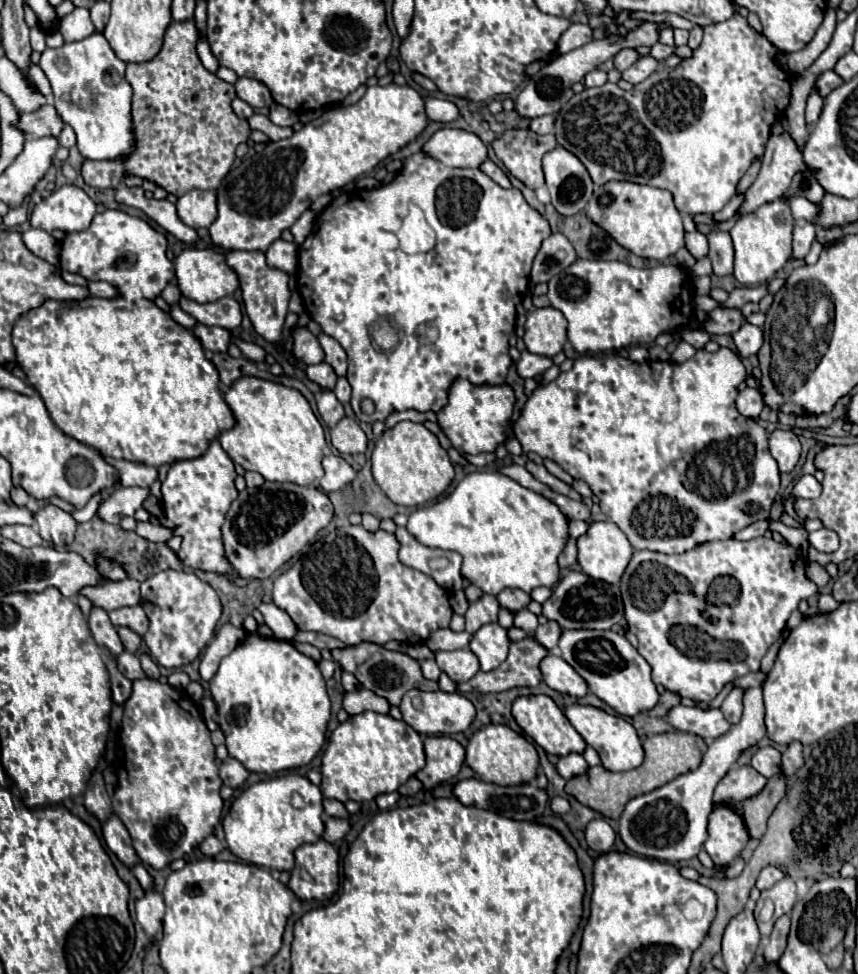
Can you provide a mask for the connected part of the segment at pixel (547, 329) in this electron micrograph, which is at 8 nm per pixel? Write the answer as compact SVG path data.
M537 308L527 316L525 346L531 354L553 358L567 342L567 320L555 308Z

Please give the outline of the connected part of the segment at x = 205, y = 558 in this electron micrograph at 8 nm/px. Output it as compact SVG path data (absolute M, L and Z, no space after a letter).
M213 440L207 448L207 452L199 458L191 460L179 460L171 466L167 472L167 478L161 486L163 492L163 508L167 514L165 526L175 528L175 534L183 536L183 544L179 550L179 558L199 570L211 570L211 572L231 572L231 564L223 556L223 542L221 542L221 526L227 514L227 508L237 496L237 488L233 484L235 480L235 468L227 452L223 452L221 444Z

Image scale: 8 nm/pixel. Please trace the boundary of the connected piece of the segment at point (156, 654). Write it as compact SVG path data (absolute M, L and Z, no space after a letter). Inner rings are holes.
M163 570L141 584L141 606L149 618L149 630L143 636L151 658L169 668L179 670L191 664L215 634L221 616L221 602L217 592L193 572Z

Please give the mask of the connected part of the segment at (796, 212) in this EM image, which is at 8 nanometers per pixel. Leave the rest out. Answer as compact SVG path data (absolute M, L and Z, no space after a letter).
M803 196L791 198L789 206L791 206L791 212L793 212L793 218L795 218L795 220L805 218L805 220L813 222L813 220L815 220L815 214L819 212L819 206L817 206L817 204L811 204L811 202L809 202L807 198L803 198Z

